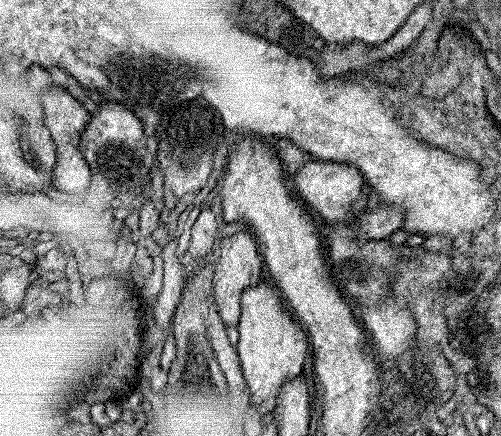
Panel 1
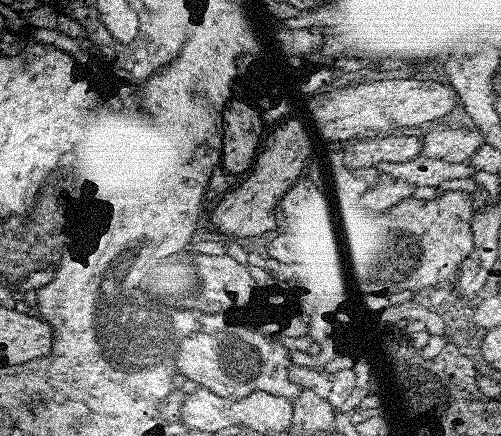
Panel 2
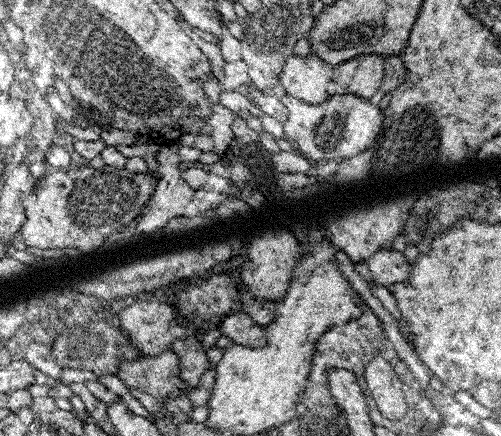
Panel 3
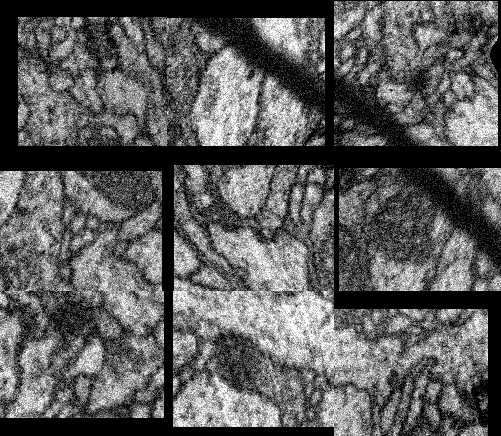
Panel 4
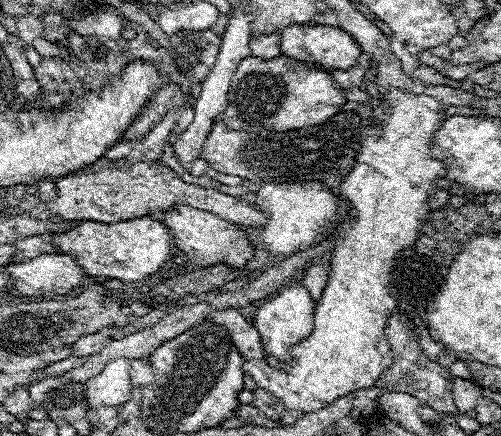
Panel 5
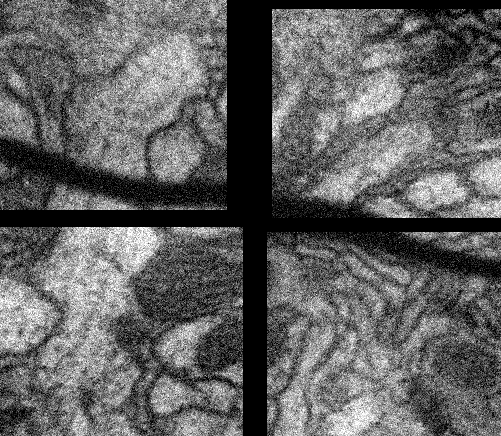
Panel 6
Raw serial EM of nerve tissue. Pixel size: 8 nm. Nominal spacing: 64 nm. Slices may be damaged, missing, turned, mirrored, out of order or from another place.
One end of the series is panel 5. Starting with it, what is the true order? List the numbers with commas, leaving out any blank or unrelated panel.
5, 4, 6, 1, 2, 3

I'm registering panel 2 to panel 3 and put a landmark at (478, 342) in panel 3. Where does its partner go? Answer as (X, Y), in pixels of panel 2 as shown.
(18, 85)

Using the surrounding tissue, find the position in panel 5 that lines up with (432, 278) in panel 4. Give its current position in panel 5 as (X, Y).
(316, 64)

